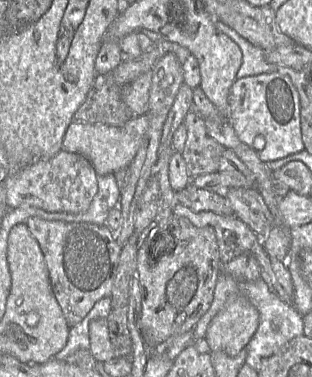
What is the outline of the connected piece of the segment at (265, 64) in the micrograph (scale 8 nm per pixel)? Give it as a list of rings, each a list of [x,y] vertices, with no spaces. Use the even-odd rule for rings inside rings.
[[[214,19],[217,28],[229,36],[242,51],[242,63],[236,75],[237,79],[277,71],[277,65],[266,60],[263,49],[249,42],[219,19]]]

